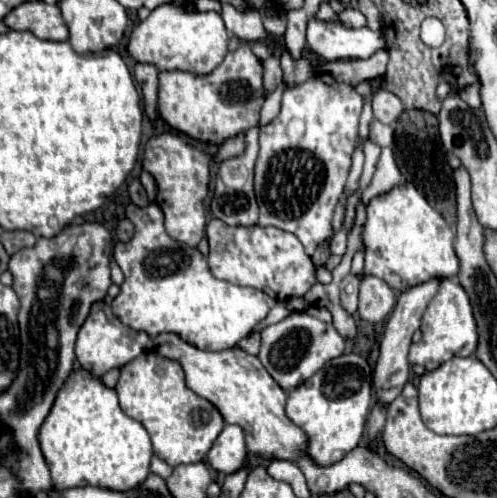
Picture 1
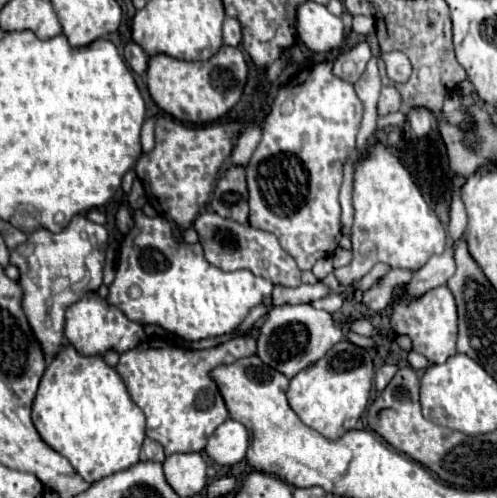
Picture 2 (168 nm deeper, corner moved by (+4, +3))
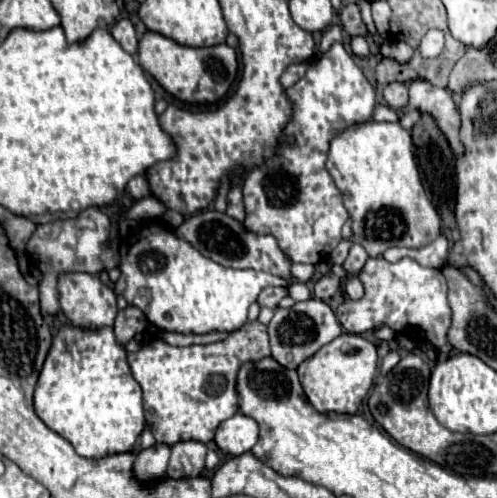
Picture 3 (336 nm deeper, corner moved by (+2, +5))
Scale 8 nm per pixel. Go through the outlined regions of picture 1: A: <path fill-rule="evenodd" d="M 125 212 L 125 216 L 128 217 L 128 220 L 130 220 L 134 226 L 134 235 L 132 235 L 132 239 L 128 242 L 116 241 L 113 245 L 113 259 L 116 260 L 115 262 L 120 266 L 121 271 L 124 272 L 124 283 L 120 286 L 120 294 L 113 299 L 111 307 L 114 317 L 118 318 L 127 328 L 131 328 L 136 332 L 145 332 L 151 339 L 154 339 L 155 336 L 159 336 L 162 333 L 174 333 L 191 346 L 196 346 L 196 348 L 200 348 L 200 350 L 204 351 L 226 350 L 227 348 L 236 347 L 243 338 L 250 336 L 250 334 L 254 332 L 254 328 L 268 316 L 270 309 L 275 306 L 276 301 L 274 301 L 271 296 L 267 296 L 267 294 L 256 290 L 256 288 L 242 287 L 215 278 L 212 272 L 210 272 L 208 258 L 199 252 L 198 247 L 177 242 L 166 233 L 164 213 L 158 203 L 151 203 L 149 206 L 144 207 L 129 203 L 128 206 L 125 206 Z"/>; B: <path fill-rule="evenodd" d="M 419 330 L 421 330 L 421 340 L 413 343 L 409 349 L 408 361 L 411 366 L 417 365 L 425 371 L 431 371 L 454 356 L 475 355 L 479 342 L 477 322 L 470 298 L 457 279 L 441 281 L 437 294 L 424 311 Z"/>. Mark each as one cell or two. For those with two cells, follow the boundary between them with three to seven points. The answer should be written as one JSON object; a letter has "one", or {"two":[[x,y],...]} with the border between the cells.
{"A":"one","B":"one"}

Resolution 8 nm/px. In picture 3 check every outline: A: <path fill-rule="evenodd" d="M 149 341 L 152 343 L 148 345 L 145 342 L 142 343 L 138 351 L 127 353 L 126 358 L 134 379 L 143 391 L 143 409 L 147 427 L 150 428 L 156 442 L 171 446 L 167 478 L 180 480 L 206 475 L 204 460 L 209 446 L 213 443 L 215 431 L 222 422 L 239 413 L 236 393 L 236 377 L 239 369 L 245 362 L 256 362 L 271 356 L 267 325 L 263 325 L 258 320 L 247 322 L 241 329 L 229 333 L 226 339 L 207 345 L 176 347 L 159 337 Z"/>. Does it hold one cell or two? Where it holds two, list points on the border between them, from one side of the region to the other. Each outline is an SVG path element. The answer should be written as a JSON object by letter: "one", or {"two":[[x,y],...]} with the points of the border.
{"A":{"two":[[171,446],[182,440],[197,440],[208,446]]}}

